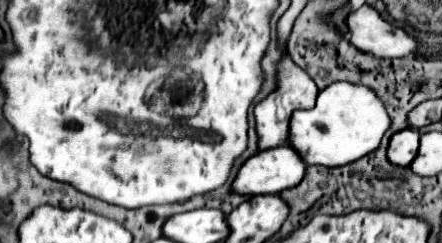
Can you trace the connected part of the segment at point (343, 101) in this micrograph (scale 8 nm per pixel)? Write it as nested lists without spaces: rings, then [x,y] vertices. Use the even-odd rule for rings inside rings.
[[[334,82],[318,92],[318,100],[312,110],[296,110],[292,114],[290,146],[306,164],[336,168],[374,152],[388,128],[390,116],[386,104],[376,96],[376,92],[372,92],[372,88],[352,82]]]

